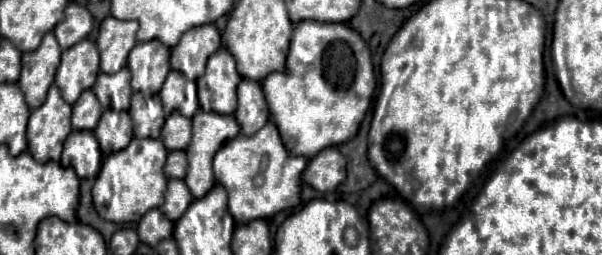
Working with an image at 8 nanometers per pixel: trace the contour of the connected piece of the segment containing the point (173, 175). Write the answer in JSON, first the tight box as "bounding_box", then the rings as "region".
{"bounding_box":[165,151,187,179],"region":[[[169,151],[167,163],[165,163],[165,175],[169,179],[183,179],[185,171],[187,171],[185,151]]]}

